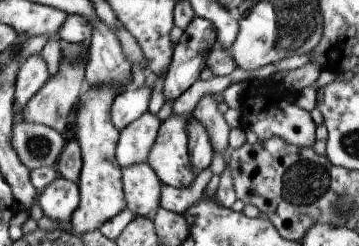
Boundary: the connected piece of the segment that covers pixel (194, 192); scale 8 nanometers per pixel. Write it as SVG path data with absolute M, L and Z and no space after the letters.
M205 167L201 173L197 173L194 181L191 181L191 183L183 189L173 188L161 183L161 189L159 189L160 208L181 216L183 211L187 211L187 209L201 197L201 193L203 193L211 176L212 174L209 167Z

